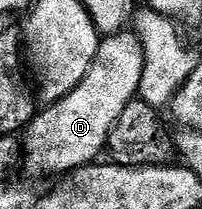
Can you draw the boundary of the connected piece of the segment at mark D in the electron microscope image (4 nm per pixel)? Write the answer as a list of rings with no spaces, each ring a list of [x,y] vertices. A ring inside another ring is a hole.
[[[135,34],[107,36],[81,83],[68,96],[45,106],[28,124],[22,135],[23,170],[48,175],[51,171],[71,173],[95,164],[105,154],[110,129],[122,117],[122,109],[137,98],[143,64],[144,46]]]

